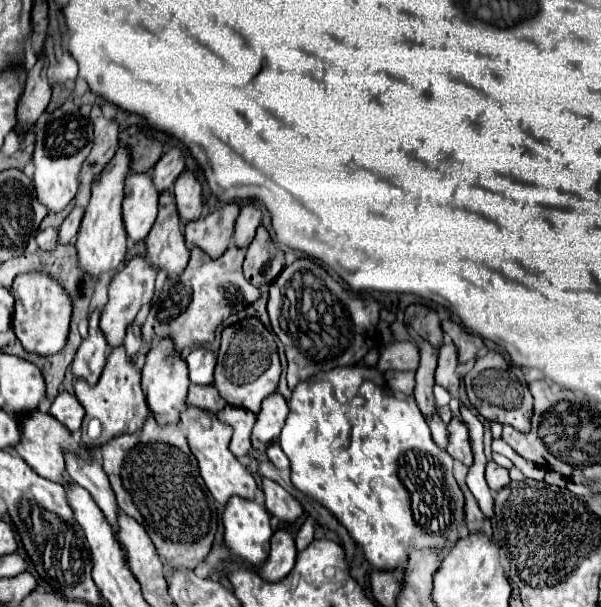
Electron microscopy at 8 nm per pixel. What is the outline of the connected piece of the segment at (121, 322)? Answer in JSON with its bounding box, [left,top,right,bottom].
[100,256,156,348]

